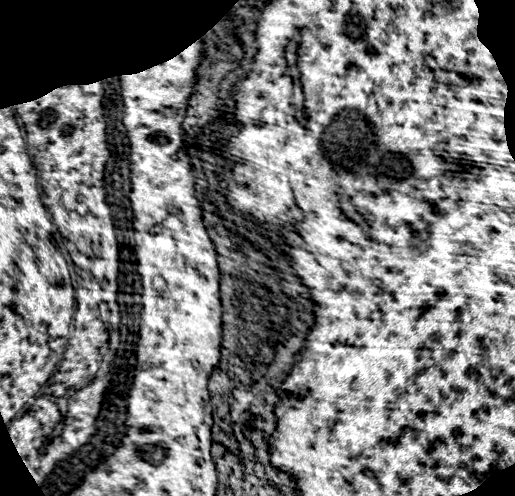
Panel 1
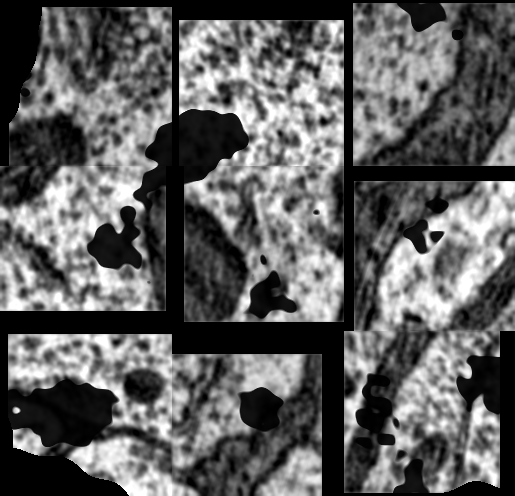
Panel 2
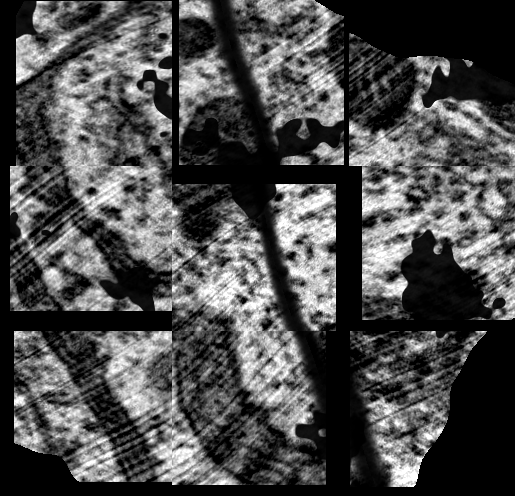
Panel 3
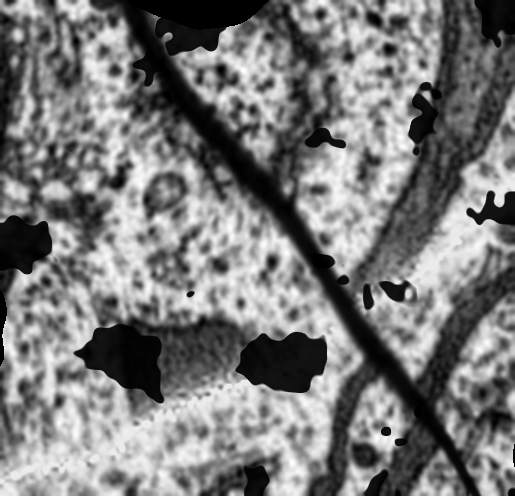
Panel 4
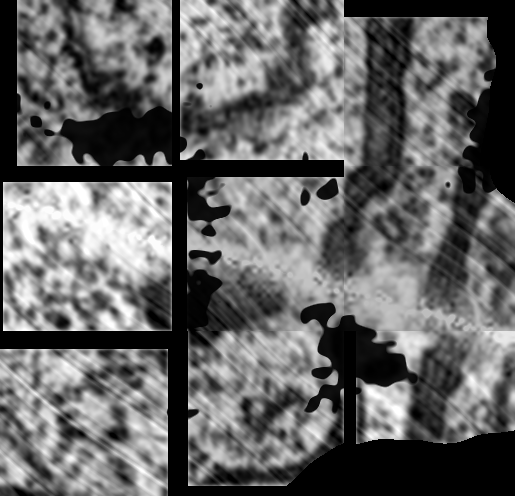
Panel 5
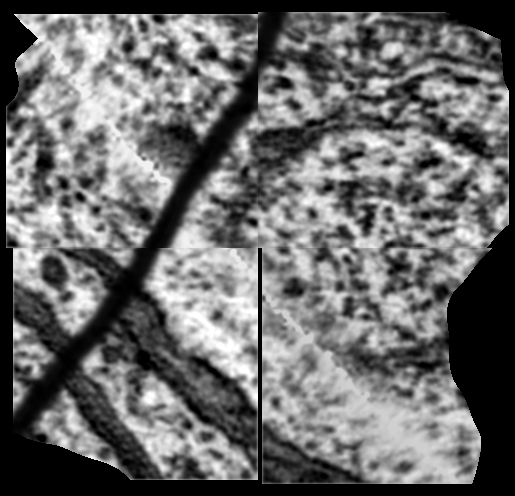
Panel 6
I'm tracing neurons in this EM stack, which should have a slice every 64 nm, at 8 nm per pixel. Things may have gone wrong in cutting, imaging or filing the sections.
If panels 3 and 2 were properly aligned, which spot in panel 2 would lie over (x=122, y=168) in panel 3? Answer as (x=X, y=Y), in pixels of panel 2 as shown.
(x=258, y=373)

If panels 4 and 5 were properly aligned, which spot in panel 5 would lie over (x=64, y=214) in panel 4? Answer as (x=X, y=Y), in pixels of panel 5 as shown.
(x=33, y=157)

